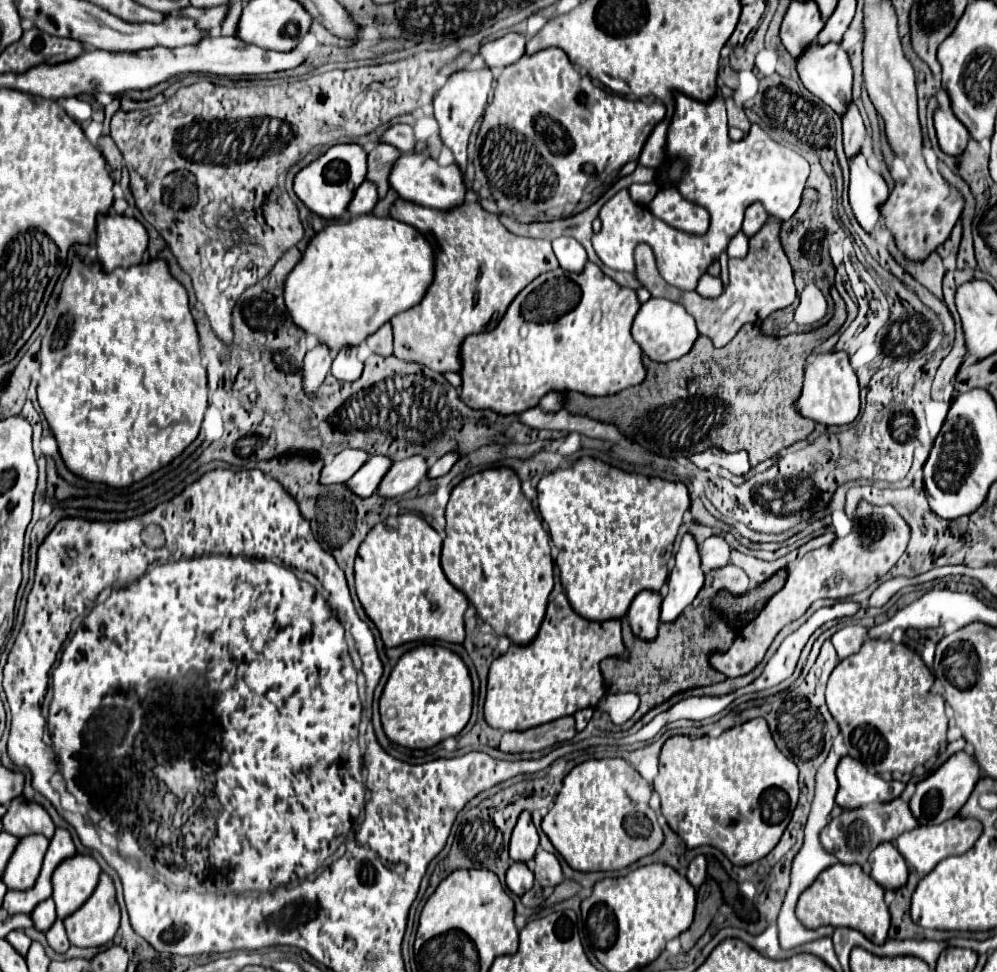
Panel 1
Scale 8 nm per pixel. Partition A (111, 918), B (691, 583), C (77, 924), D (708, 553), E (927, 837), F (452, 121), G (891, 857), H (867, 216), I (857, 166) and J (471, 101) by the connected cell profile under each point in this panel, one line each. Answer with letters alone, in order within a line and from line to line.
A C
B
D
E
F J
G
H I

